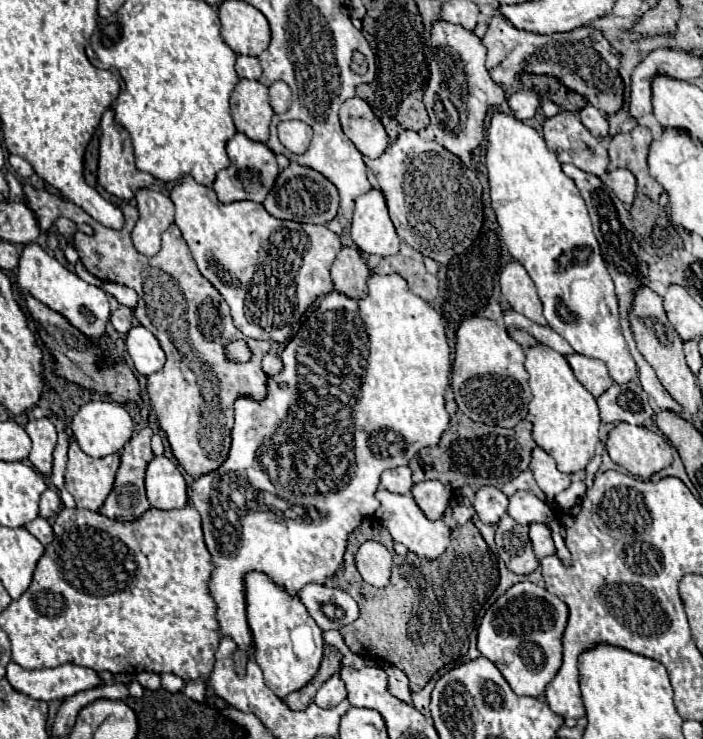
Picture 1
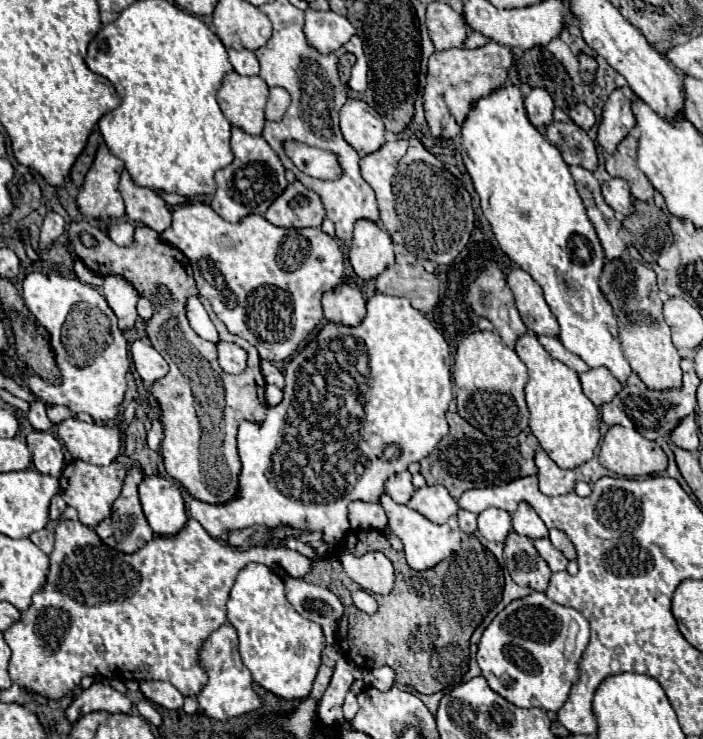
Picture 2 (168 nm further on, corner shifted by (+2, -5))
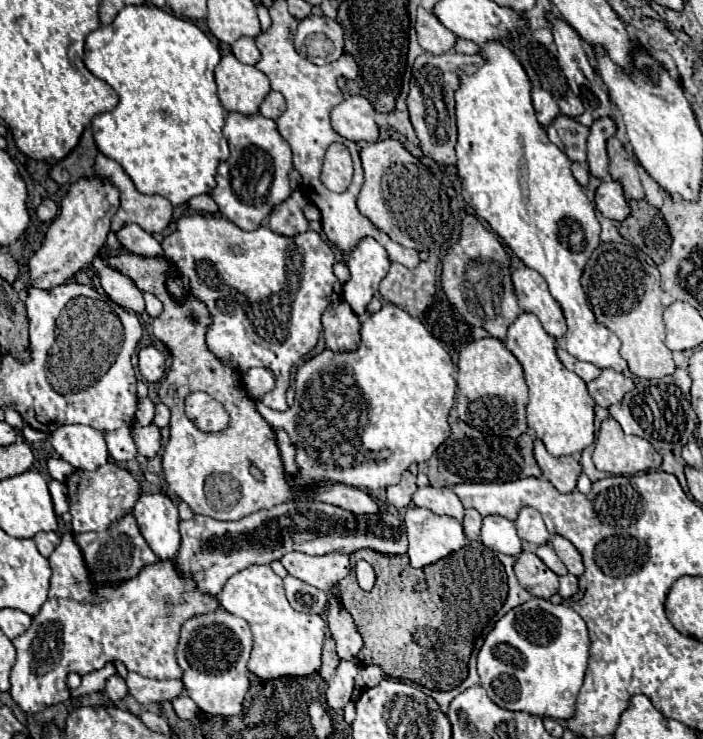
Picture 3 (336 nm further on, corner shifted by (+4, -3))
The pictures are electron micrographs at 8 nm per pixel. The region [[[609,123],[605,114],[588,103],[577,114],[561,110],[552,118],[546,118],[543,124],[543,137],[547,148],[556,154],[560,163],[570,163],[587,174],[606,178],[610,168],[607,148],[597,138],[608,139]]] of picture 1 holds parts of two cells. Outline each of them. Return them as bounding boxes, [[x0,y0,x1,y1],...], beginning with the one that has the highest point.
[[577,103,609,139],[543,110,610,178]]

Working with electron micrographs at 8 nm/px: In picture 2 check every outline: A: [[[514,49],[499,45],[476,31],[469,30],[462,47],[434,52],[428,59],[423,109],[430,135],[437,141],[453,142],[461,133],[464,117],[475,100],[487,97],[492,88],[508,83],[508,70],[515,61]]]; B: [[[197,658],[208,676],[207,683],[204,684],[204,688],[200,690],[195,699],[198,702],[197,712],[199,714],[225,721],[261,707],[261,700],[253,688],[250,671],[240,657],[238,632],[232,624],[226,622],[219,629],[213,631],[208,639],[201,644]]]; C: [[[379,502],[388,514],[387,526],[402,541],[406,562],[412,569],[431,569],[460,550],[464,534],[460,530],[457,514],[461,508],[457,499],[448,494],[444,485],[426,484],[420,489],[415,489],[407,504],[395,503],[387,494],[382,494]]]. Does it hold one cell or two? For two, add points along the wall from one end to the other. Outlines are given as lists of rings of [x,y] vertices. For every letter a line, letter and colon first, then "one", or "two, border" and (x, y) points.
A: two, border (489, 40), (478, 48), (466, 48), (463, 46)
B: one
C: two, border (406, 505), (437, 523), (441, 523), (453, 515), (456, 516)

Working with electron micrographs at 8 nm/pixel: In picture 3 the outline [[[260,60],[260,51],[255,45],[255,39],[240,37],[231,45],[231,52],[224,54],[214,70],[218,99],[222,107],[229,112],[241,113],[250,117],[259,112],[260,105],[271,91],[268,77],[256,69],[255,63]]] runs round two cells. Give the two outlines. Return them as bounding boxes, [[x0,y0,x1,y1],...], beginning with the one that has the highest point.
[[231,37,260,66],[214,52,271,117]]

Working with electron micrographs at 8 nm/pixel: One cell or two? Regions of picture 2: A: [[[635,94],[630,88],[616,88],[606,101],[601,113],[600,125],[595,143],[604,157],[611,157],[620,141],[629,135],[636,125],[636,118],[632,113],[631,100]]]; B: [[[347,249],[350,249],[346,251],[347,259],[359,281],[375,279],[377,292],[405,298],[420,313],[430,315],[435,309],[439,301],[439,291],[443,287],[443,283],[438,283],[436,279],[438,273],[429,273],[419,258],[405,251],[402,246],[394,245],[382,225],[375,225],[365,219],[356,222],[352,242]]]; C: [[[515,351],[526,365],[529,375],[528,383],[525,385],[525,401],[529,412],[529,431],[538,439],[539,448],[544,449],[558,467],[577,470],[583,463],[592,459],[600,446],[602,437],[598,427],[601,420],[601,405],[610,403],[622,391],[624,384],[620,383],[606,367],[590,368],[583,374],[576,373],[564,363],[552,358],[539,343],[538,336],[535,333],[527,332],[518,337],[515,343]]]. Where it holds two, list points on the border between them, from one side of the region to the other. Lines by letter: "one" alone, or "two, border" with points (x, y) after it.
A: one
B: two, border (395, 245), (394, 262), (376, 279)
C: two, border (579, 374), (582, 392), (599, 409)

